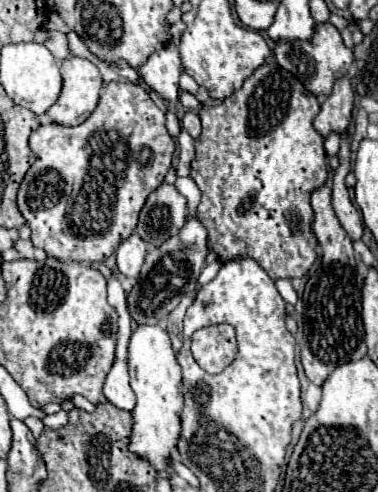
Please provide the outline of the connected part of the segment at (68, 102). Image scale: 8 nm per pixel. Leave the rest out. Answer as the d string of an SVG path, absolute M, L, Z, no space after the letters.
M71 56L61 62L61 76L63 90L45 114L59 126L79 126L99 102L101 74L89 60Z

